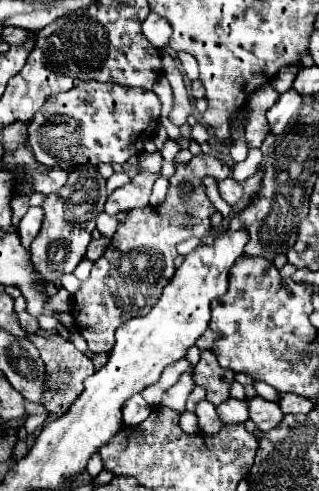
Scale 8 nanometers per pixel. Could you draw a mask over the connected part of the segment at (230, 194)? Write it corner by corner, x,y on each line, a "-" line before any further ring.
226,178
226,180
222,180
222,182
218,182
218,192
220,192
220,196
228,202
228,204
238,204
238,200
242,198
242,194
244,194
244,188
234,180
234,178

